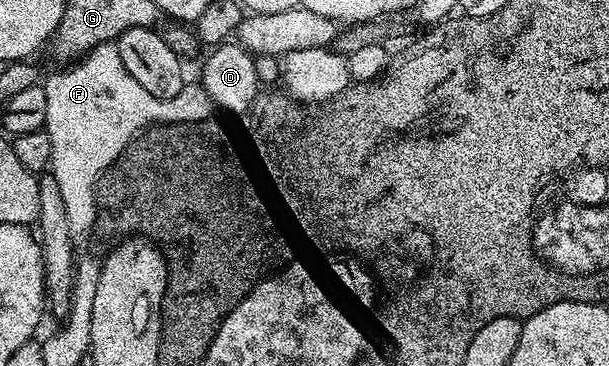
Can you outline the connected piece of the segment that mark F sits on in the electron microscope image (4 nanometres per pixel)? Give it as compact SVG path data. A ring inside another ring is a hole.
M115 43L99 45L84 54L75 63L60 67L57 73L43 78L42 84L46 91L46 123L44 128L50 135L52 148L52 163L50 176L58 183L58 191L62 195L62 204L66 206L66 220L70 223L70 235L74 239L84 237L98 221L98 206L96 203L96 182L108 168L124 153L124 148L131 143L133 137L150 125L157 123L194 123L207 121L216 111L215 103L207 95L203 84L192 81L185 82L182 91L170 99L158 99L141 87L126 71L122 64L122 55L118 55Z

